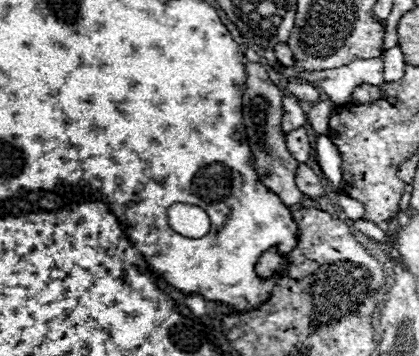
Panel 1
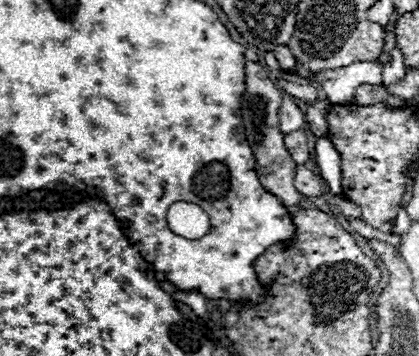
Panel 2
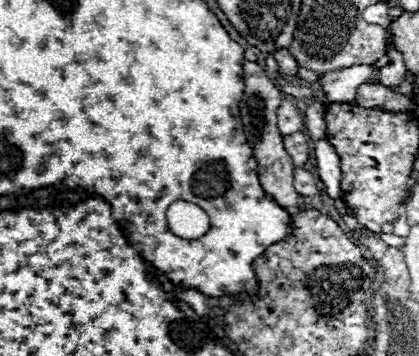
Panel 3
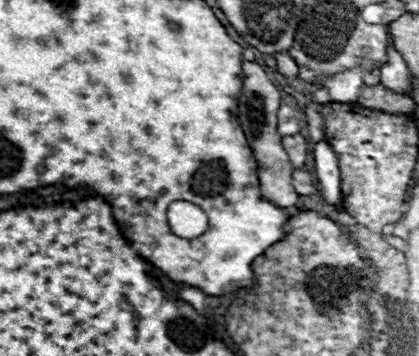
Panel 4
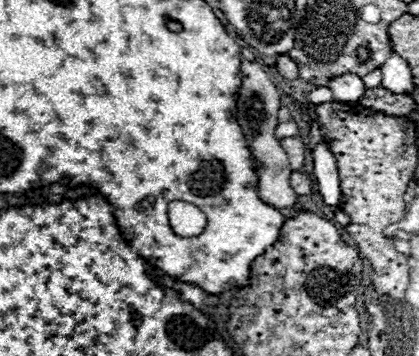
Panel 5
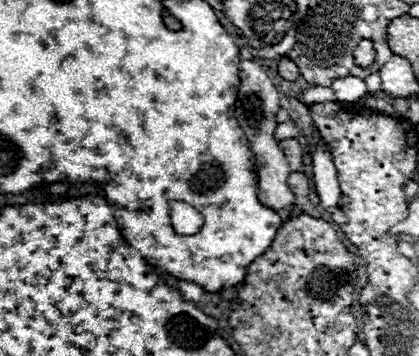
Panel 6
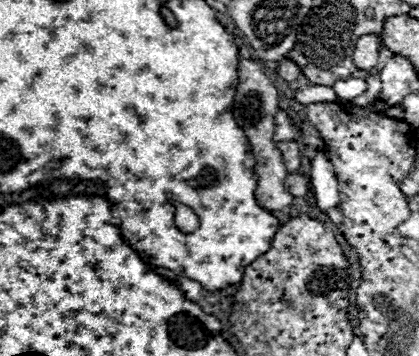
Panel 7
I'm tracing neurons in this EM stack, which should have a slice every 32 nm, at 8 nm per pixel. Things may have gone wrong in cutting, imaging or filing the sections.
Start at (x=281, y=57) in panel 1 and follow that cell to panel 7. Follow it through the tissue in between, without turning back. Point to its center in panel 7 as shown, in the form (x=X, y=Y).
(x=288, y=70)

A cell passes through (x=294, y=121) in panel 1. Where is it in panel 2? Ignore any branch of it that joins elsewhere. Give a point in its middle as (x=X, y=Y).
(x=292, y=118)

